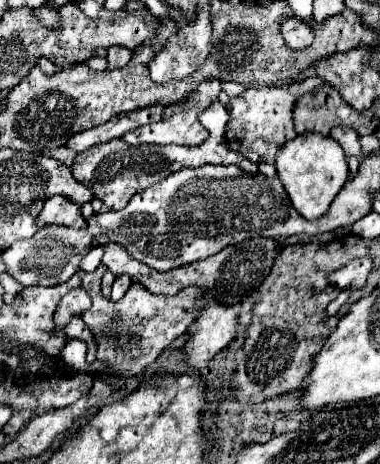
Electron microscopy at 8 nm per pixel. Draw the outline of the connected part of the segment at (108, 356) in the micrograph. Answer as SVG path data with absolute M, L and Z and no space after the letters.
M99 265L95 271L83 275L87 277L85 289L89 289L93 305L81 313L81 319L91 329L99 345L97 357L105 365L109 377L131 377L141 373L141 369L147 369L171 341L189 329L195 321L195 301L205 297L205 293L199 293L197 287L187 287L177 295L157 295L143 289L141 283L133 283L121 301L111 301L99 291L105 271L105 265Z

